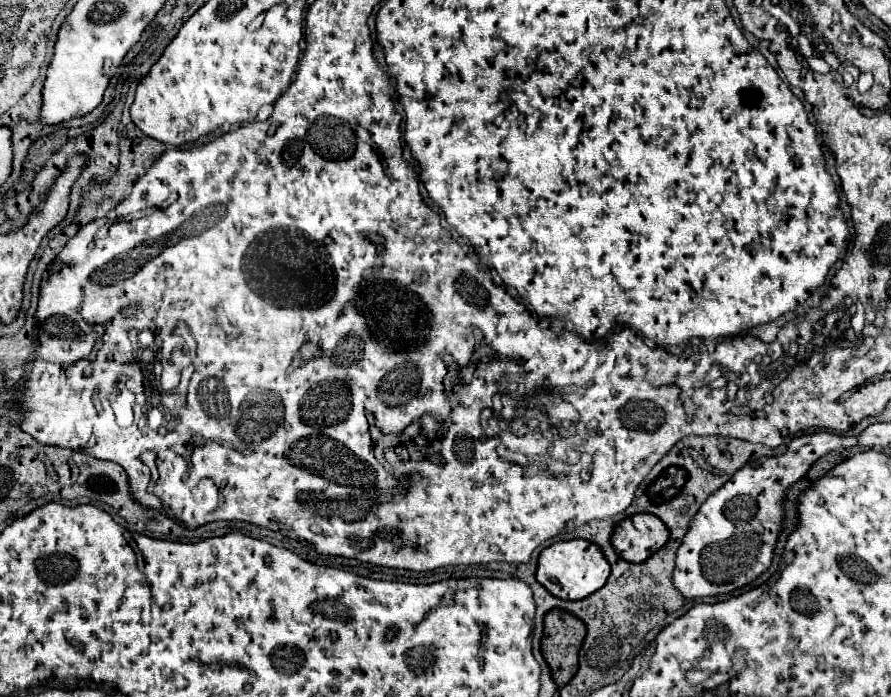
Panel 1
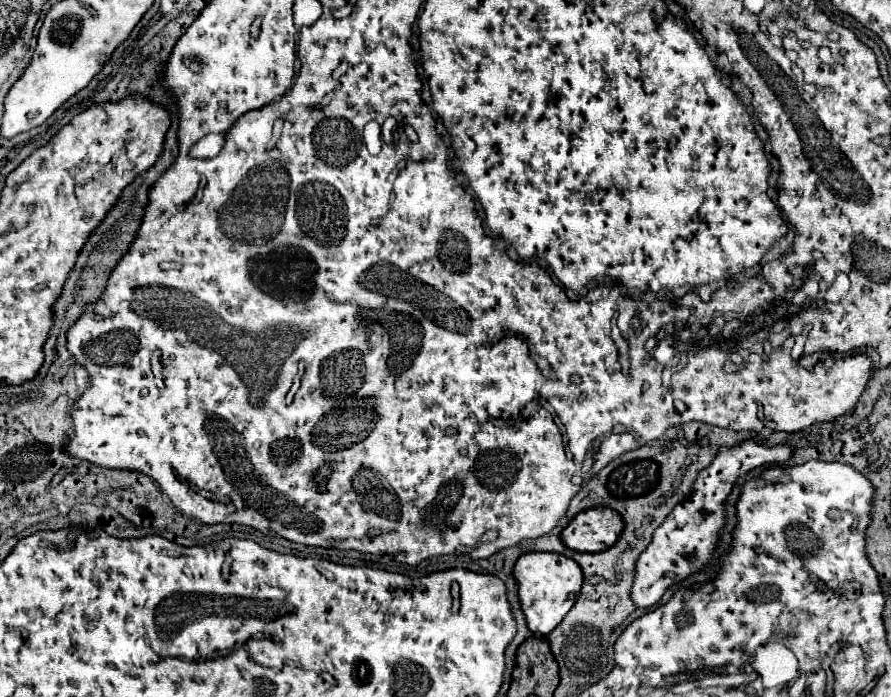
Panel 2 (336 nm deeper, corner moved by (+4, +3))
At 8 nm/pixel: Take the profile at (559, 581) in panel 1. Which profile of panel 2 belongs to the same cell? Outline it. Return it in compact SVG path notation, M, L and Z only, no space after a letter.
M526 553L514 565L514 579L518 583L520 607L530 633L548 635L572 609L582 587L582 569L576 561L558 553Z

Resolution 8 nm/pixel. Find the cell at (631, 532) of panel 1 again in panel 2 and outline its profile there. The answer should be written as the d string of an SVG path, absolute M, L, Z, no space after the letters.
M592 507L578 513L562 529L560 541L574 551L598 553L616 543L622 533L622 519L610 507Z

